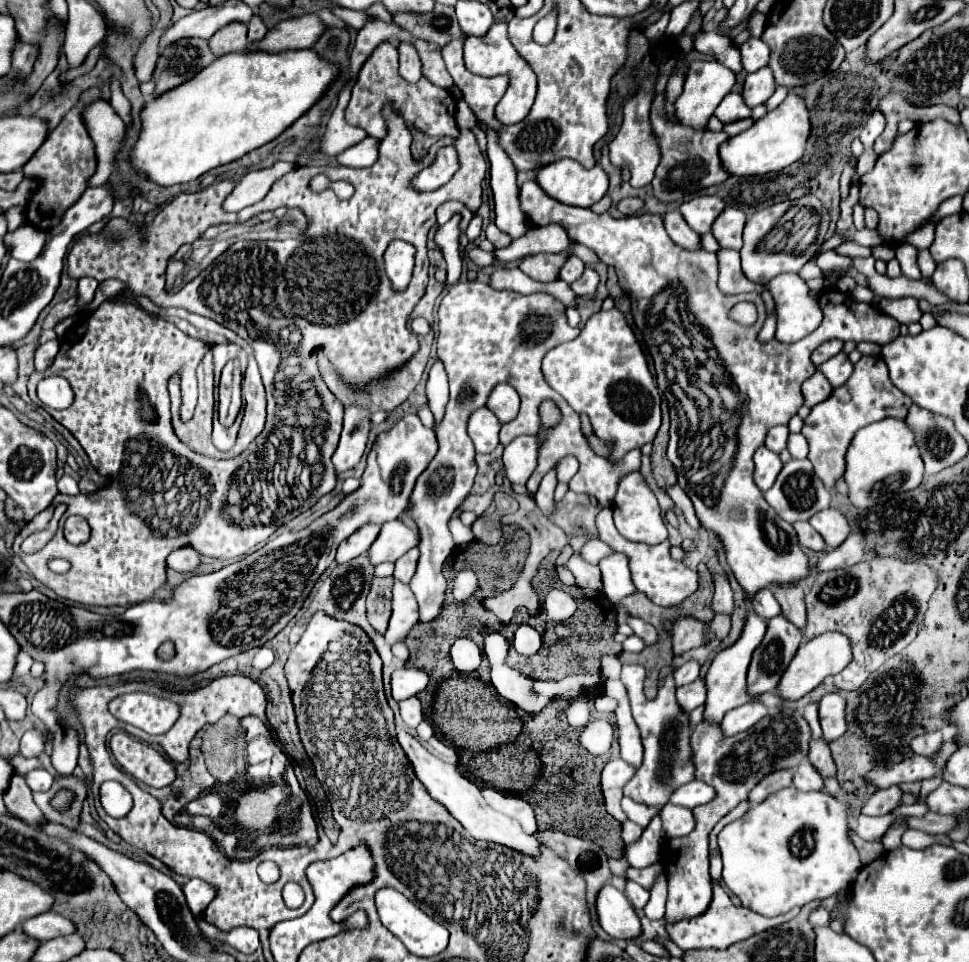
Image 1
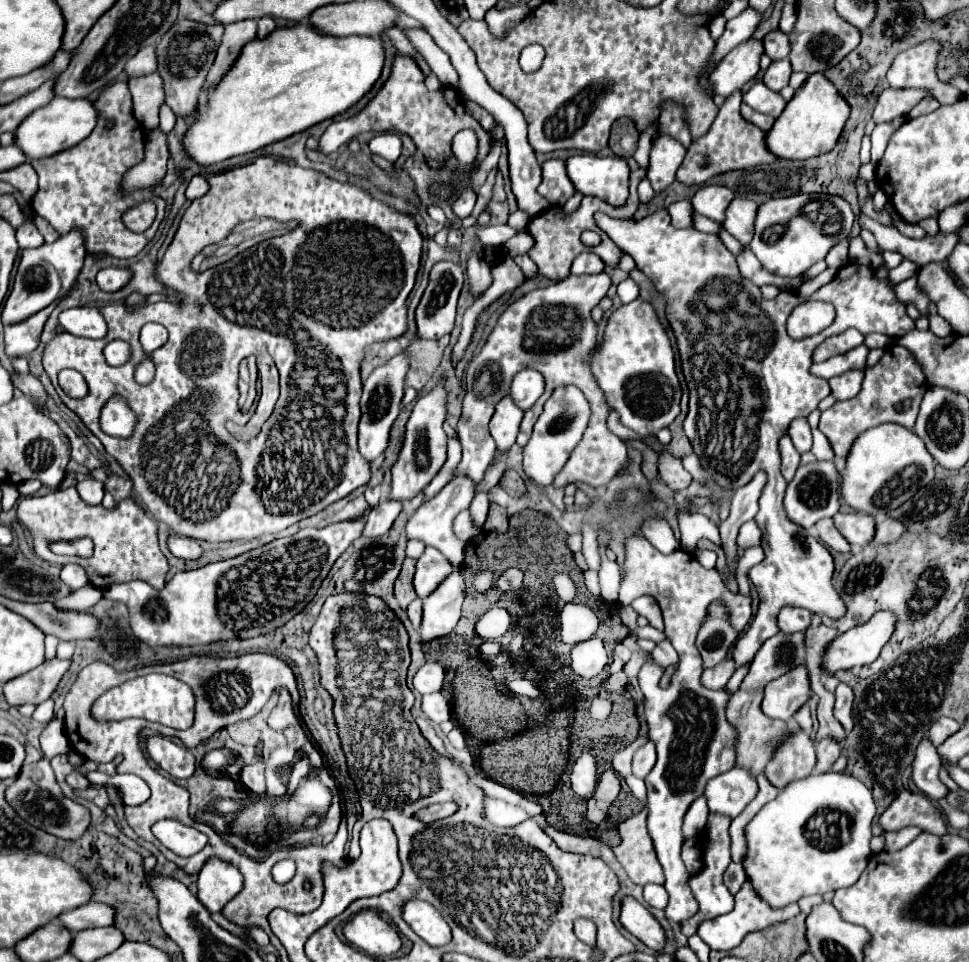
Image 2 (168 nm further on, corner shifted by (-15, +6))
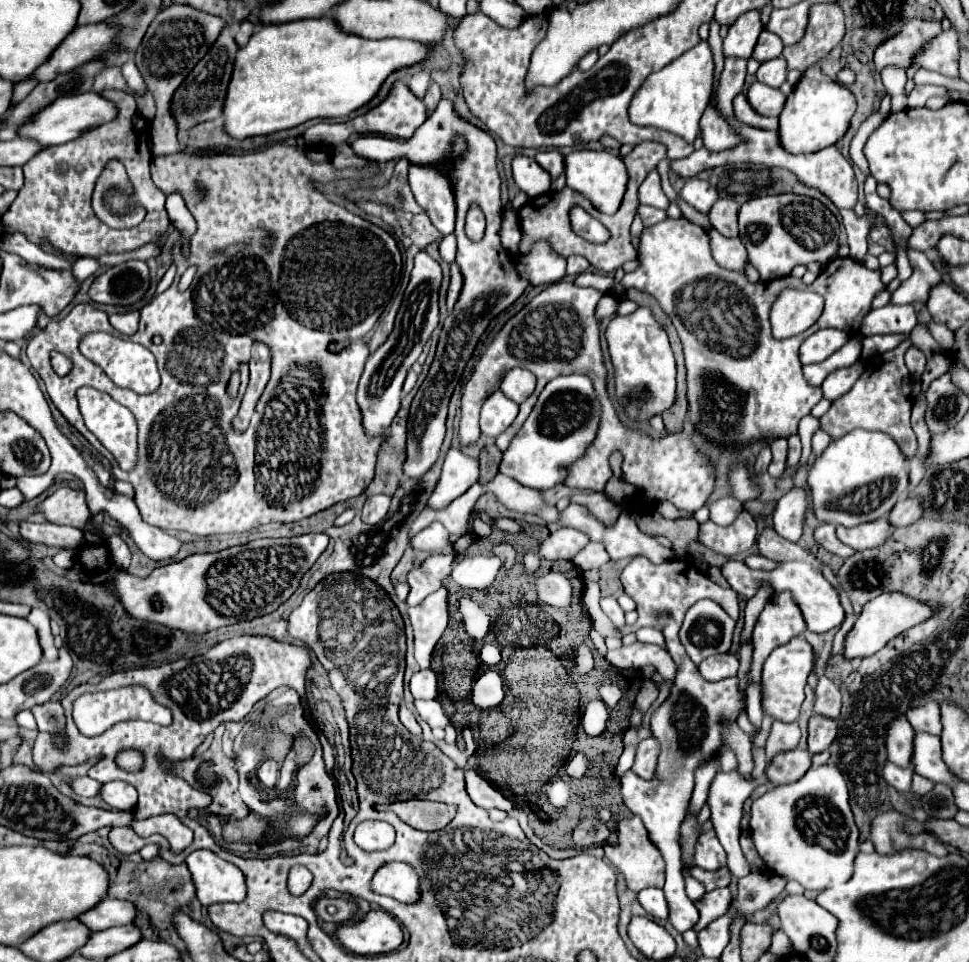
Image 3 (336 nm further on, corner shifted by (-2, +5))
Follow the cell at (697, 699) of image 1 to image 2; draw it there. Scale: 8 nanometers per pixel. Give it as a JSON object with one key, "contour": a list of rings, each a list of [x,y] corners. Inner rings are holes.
{"contour":[[[726,658],[726,660],[718,662],[714,668],[704,670],[704,674],[702,674],[702,684],[704,684],[706,688],[724,688],[724,686],[728,684],[730,676],[734,674],[734,670],[736,670],[734,660],[732,660],[732,658]]]}

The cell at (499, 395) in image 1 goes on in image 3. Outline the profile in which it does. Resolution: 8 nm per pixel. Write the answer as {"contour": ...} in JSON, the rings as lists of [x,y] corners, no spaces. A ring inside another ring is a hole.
{"contour":[[[521,367],[511,369],[501,381],[501,391],[515,403],[523,403],[533,393],[533,389],[535,389],[535,375]]]}

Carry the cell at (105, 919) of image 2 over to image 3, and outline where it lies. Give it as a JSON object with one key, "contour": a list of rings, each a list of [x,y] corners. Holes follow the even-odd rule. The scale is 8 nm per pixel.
{"contour":[[[107,897],[103,903],[81,913],[77,919],[83,925],[87,925],[87,929],[101,931],[101,929],[109,929],[115,925],[127,925],[133,921],[133,917],[135,917],[135,907],[129,901]]]}

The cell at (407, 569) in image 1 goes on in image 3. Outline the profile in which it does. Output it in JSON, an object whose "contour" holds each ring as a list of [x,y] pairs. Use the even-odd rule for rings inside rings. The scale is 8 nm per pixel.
{"contour":[[[431,555],[419,567],[413,567],[407,575],[407,583],[411,587],[407,605],[419,605],[427,595],[437,591],[443,585],[443,579],[451,573],[453,557]]]}

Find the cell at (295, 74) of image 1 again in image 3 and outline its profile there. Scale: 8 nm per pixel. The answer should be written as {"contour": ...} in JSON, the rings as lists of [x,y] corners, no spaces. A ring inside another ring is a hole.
{"contour":[[[301,19],[291,23],[269,23],[255,29],[245,47],[237,51],[235,69],[227,87],[227,101],[223,103],[223,133],[231,139],[243,141],[247,137],[271,135],[283,129],[297,127],[309,119],[347,117],[351,111],[363,107],[381,87],[389,73],[399,67],[415,65],[427,57],[427,47],[409,39],[363,39],[349,35],[329,19]]]}

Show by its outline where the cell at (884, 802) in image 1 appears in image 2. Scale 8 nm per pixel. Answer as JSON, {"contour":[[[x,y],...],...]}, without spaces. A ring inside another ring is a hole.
{"contour":[[[900,792],[900,796],[888,806],[878,822],[884,832],[898,832],[906,826],[918,826],[924,832],[944,836],[946,822],[942,820],[942,812],[932,806],[932,802],[924,794],[914,792]]]}

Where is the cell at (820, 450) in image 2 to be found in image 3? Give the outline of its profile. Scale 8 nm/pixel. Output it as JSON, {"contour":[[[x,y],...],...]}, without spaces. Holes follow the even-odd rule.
{"contour":[[[821,429],[813,435],[813,439],[811,439],[811,447],[813,447],[813,455],[815,457],[819,457],[825,449],[827,449],[827,445],[831,443],[831,437],[829,435],[825,435]]]}

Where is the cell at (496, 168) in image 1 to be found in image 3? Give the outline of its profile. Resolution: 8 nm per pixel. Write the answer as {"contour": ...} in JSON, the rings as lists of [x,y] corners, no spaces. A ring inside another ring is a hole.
{"contour":[[[515,155],[511,167],[515,185],[522,191],[533,191],[533,198],[550,191],[550,175],[547,175],[547,171],[543,171],[533,159],[525,155]]]}

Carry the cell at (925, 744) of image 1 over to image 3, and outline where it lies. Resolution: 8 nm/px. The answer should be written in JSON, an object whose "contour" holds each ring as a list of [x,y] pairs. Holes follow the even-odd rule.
{"contour":[[[933,701],[925,703],[923,707],[911,709],[911,711],[907,713],[907,719],[909,719],[909,723],[913,725],[913,729],[915,729],[915,731],[931,733],[931,735],[941,735],[941,731],[943,731],[939,705],[937,705],[937,703],[933,703]]]}

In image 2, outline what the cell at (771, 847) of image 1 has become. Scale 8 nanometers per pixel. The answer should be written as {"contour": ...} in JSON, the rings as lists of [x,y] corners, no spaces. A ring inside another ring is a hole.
{"contour":[[[830,770],[790,782],[746,826],[748,852],[742,862],[746,876],[772,908],[782,908],[802,896],[826,894],[852,886],[872,856],[870,840],[874,816],[876,806],[872,792],[854,776]],[[828,812],[830,818],[836,814],[840,816],[840,820],[830,820],[836,832],[808,834],[808,822]],[[842,820],[848,820],[848,826],[842,828]]]}

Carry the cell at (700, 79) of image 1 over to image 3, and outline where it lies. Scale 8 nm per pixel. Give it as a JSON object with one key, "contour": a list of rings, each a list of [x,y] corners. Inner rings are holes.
{"contour":[[[759,11],[743,13],[729,29],[729,35],[723,39],[723,57],[743,57],[749,59],[757,37],[763,25],[759,19]]]}

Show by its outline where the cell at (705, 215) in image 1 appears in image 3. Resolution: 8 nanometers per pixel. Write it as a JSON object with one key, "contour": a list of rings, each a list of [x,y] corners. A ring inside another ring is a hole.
{"contour":[[[689,179],[681,189],[679,197],[685,199],[691,207],[695,207],[701,213],[709,213],[713,203],[719,199],[717,191],[707,181],[701,181],[701,179]]]}

